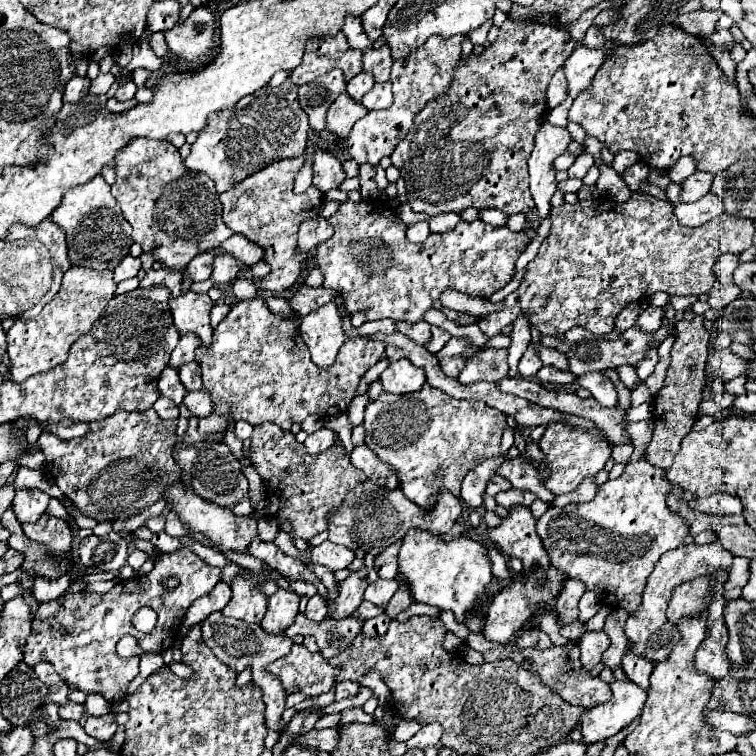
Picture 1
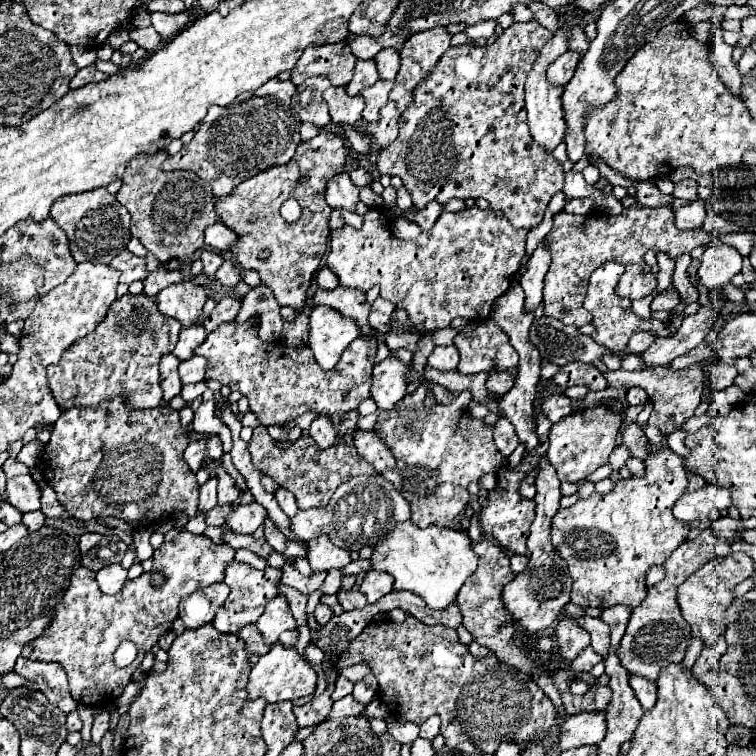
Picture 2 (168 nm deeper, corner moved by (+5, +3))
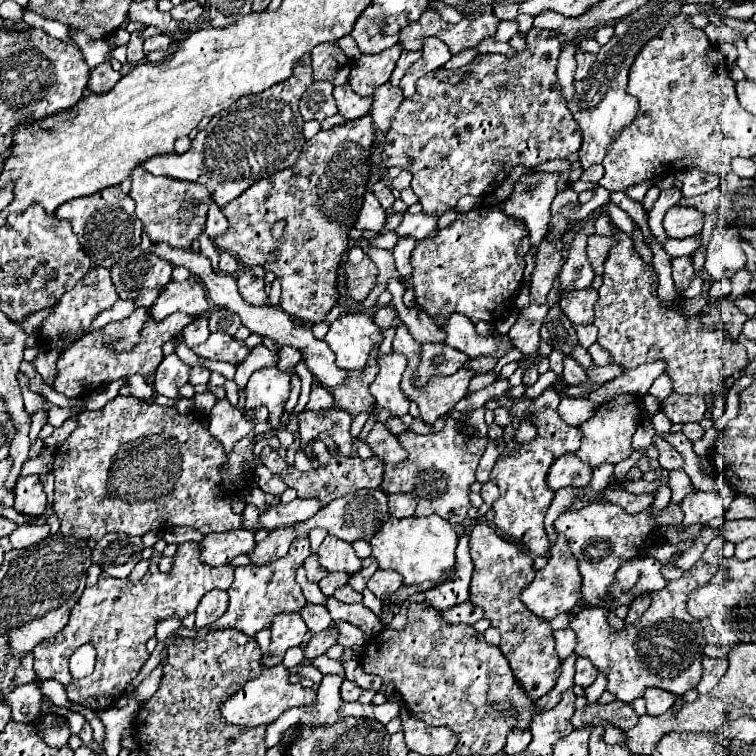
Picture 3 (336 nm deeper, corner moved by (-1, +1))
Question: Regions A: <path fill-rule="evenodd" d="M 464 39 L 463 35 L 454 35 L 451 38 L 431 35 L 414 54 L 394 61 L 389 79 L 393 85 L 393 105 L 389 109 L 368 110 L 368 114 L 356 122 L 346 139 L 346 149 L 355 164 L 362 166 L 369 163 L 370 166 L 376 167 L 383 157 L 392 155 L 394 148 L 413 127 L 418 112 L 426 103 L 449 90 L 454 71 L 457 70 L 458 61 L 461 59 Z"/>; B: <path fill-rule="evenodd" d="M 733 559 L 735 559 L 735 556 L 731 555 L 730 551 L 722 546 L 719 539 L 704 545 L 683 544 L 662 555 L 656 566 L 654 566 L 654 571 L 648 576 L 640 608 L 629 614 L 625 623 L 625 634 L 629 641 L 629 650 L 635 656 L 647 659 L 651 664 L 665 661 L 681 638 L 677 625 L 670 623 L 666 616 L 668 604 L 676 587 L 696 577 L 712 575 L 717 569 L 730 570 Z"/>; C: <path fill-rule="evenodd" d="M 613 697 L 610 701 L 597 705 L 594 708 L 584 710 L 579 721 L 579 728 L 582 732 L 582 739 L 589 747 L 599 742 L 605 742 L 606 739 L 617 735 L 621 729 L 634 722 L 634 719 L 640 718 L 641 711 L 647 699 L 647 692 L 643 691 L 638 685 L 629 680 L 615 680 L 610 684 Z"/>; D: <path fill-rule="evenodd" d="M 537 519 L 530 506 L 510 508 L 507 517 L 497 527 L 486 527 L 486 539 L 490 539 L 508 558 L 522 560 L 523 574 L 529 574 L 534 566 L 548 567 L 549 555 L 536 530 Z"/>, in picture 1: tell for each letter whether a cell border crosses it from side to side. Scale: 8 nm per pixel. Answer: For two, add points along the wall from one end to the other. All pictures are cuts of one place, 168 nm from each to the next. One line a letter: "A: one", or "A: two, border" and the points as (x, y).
A: one
B: one
C: one
D: one

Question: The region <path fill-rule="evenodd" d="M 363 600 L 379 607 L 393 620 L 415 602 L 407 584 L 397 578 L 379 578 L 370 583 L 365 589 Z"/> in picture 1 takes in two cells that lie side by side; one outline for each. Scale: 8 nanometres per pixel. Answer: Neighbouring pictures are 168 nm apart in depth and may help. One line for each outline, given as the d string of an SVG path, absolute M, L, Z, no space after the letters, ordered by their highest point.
M379 578L374 583L370 583L368 588L365 589L363 600L370 601L375 607L384 610L399 588L399 579Z
M399 580L399 584L400 588L398 592L396 592L392 600L388 603L388 606L383 610L383 613L386 613L393 620L401 611L405 611L415 602L407 584L403 580Z

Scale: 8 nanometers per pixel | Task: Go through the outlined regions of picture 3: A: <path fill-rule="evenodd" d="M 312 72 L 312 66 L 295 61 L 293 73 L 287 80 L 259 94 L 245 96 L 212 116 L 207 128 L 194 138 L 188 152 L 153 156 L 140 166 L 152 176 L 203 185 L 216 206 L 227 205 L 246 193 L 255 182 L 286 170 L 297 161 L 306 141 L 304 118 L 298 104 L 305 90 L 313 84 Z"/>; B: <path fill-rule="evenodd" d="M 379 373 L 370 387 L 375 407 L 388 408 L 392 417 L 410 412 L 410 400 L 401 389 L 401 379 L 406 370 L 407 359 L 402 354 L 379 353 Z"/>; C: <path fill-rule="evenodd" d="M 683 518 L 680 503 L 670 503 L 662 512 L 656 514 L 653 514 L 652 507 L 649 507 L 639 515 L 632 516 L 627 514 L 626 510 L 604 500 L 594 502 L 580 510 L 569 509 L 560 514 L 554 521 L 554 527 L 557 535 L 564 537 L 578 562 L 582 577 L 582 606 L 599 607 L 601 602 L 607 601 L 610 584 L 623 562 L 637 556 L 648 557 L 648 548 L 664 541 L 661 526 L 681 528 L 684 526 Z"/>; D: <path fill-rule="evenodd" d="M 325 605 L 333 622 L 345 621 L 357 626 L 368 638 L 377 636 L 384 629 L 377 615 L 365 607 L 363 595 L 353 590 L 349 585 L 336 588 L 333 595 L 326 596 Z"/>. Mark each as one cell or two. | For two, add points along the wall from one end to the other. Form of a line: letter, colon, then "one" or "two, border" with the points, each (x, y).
A: one
B: one
C: one
D: two, border (332, 597), (343, 603), (360, 603)

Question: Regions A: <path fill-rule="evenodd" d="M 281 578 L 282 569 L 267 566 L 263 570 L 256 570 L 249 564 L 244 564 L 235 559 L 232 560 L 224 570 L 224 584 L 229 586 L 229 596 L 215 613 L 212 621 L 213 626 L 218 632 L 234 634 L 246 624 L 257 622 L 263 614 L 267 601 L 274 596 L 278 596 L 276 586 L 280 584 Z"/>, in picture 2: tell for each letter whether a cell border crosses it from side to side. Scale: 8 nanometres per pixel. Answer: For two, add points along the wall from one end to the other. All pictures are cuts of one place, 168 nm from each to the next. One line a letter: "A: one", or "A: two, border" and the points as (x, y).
A: one

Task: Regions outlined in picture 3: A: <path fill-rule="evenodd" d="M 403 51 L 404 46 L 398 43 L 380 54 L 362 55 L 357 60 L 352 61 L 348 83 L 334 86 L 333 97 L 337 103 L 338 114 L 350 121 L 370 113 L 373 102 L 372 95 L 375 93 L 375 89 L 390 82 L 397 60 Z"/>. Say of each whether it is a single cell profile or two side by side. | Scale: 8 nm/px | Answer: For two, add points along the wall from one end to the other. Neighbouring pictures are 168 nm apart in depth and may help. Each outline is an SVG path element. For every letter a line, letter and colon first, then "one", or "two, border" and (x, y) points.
A: two, border (349, 83), (357, 93), (371, 96)

